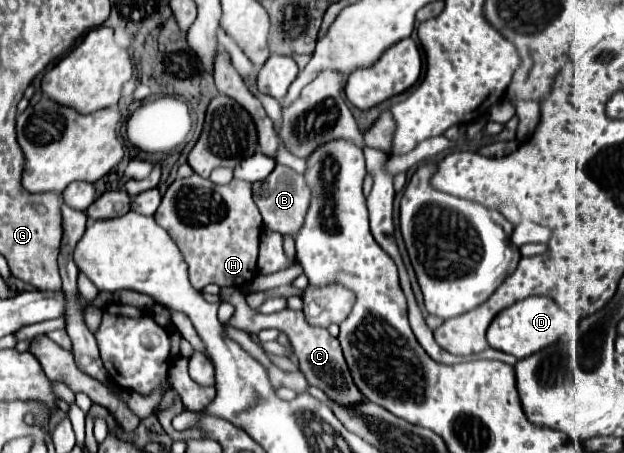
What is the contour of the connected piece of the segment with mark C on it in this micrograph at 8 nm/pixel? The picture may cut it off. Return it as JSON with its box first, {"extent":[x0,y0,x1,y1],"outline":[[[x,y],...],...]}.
{"extent":[227,290,365,406],"outline":[[[233,290],[231,304],[235,306],[235,314],[227,322],[227,326],[233,326],[233,328],[243,330],[247,334],[259,334],[265,328],[277,328],[277,330],[285,332],[289,342],[291,342],[291,346],[293,346],[293,350],[295,350],[295,356],[299,360],[299,368],[307,378],[307,384],[321,388],[327,394],[329,402],[335,402],[335,404],[341,404],[341,406],[359,406],[361,402],[365,402],[365,396],[361,394],[361,390],[357,390],[357,386],[355,386],[355,382],[351,378],[351,372],[349,372],[347,362],[343,358],[339,340],[333,338],[325,328],[309,326],[305,322],[303,312],[295,312],[295,310],[289,310],[289,308],[285,308],[285,310],[281,310],[277,314],[267,314],[267,316],[259,314],[253,308],[247,306],[245,296],[239,290]]]}

